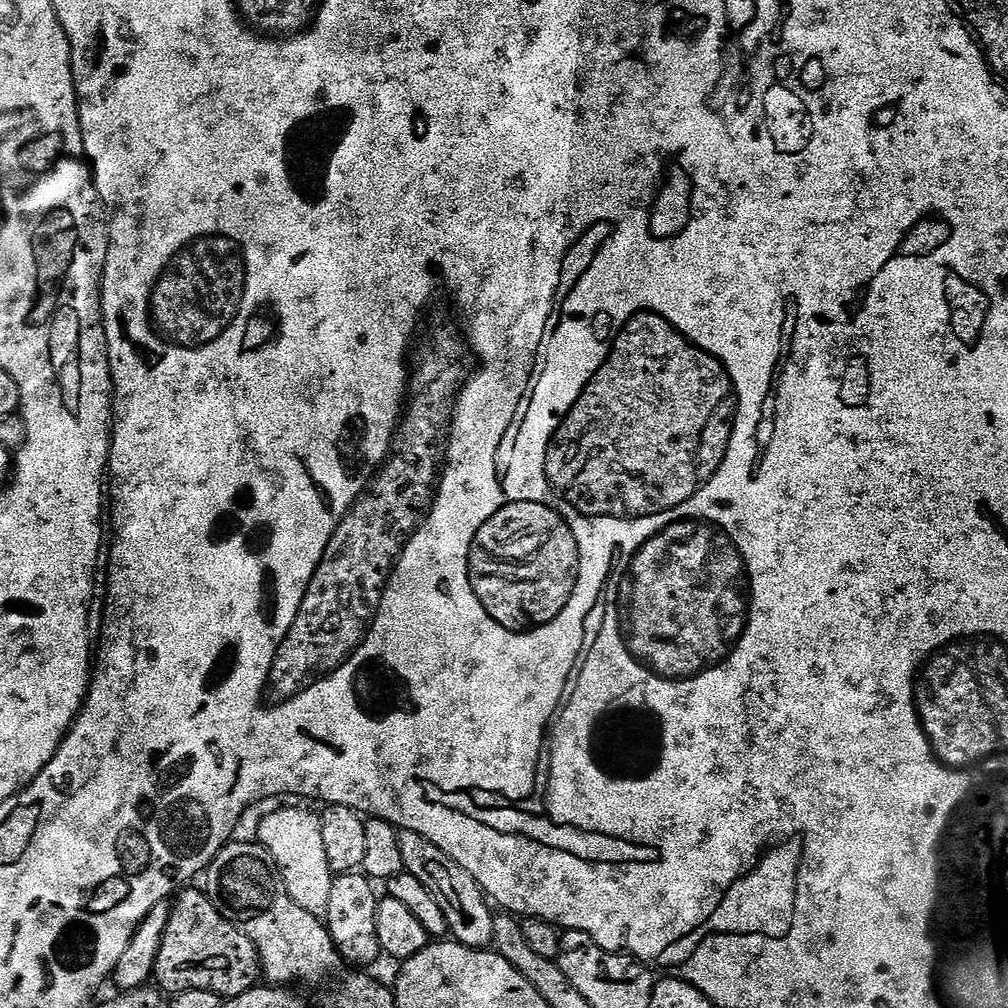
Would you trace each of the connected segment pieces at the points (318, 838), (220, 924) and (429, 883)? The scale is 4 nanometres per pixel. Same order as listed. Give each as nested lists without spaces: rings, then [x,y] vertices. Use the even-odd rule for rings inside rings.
[[[280,808],[261,822],[258,840],[280,869],[284,883],[288,885],[290,898],[294,898],[302,910],[310,910],[310,914],[321,918],[326,917],[326,902],[330,902],[334,874],[330,870],[330,862],[326,862],[319,815],[315,811],[307,812],[304,808]]]
[[[185,887],[175,897],[172,915],[160,937],[155,983],[168,994],[210,990],[227,998],[257,987],[261,976],[260,955],[254,942],[250,942],[250,938],[246,938],[237,925],[223,916],[199,887]]]
[[[401,831],[398,850],[402,850],[404,871],[418,878],[418,882],[422,882],[426,890],[430,890],[438,906],[442,906],[451,939],[455,943],[465,944],[467,948],[487,949],[494,934],[494,908],[476,879],[466,870],[462,870],[462,866],[451,860],[441,848],[434,846],[434,842],[422,838],[422,834]]]

